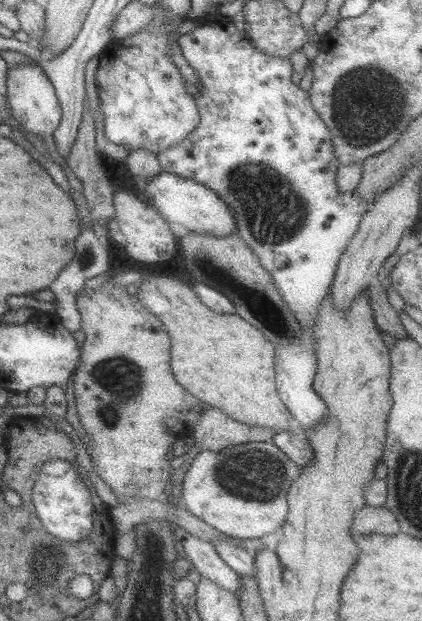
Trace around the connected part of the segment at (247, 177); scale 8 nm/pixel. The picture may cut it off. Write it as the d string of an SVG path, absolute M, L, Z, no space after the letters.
M234 22L229 23L202 23L192 31L183 34L178 39L179 47L194 69L198 79L200 79L198 87L198 95L196 95L196 103L198 105L198 114L200 114L200 122L196 125L194 132L186 136L178 145L173 145L162 151L157 155L162 170L168 173L173 173L183 177L184 179L191 179L214 190L218 193L218 197L229 207L234 219L236 219L236 234L243 239L243 242L258 256L262 267L273 277L274 285L281 293L282 299L288 304L291 313L294 314L295 319L301 327L301 334L295 337L295 340L290 341L290 344L275 344L275 361L276 374L275 380L277 390L281 400L285 406L290 410L290 413L296 418L306 431L314 429L318 424L325 422L325 417L328 415L327 405L322 401L322 398L316 393L313 388L313 381L318 370L318 363L315 346L314 326L317 321L319 306L324 301L324 298L329 295L330 285L335 278L335 273L340 261L340 256L346 251L350 239L357 233L362 218L366 215L371 204L367 203L364 198L357 196L355 190L342 191L339 190L337 184L337 170L339 169L338 159L336 159L335 145L333 137L328 131L328 127L324 121L318 117L318 113L312 107L308 92L301 89L299 85L292 82L292 73L294 73L293 63L287 57L269 56L267 53L259 52L254 47L254 44L248 41L247 34L238 30L234 26Z

